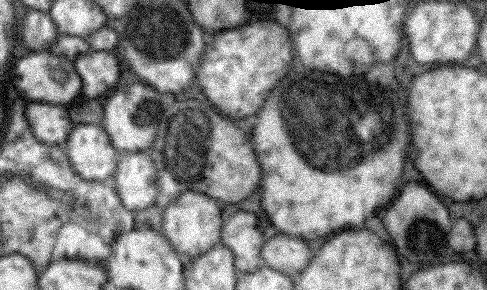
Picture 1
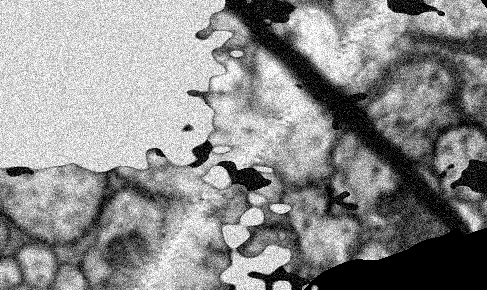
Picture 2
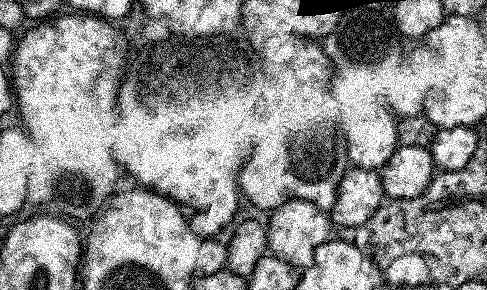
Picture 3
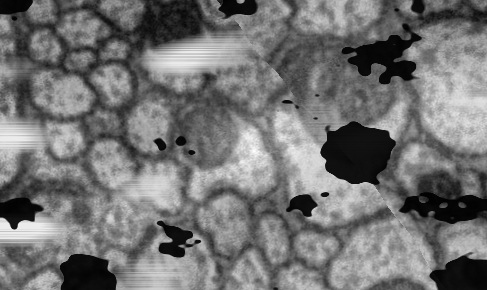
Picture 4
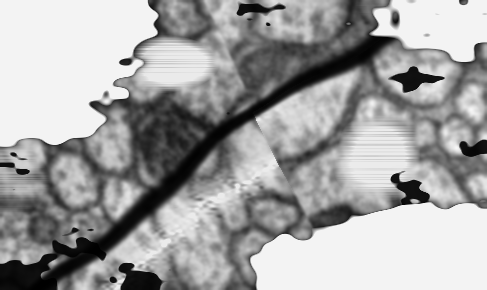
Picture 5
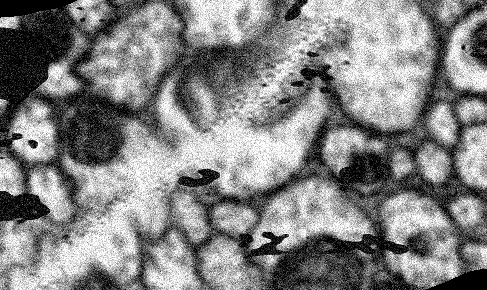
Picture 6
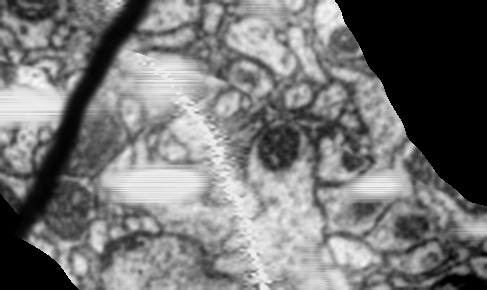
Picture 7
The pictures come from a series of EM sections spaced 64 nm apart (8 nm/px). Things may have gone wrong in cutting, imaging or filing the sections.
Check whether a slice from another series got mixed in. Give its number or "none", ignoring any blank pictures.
7

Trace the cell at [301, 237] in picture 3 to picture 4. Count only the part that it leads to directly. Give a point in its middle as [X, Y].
[227, 218]

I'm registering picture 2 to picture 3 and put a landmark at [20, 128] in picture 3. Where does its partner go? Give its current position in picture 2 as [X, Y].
[30, 241]

